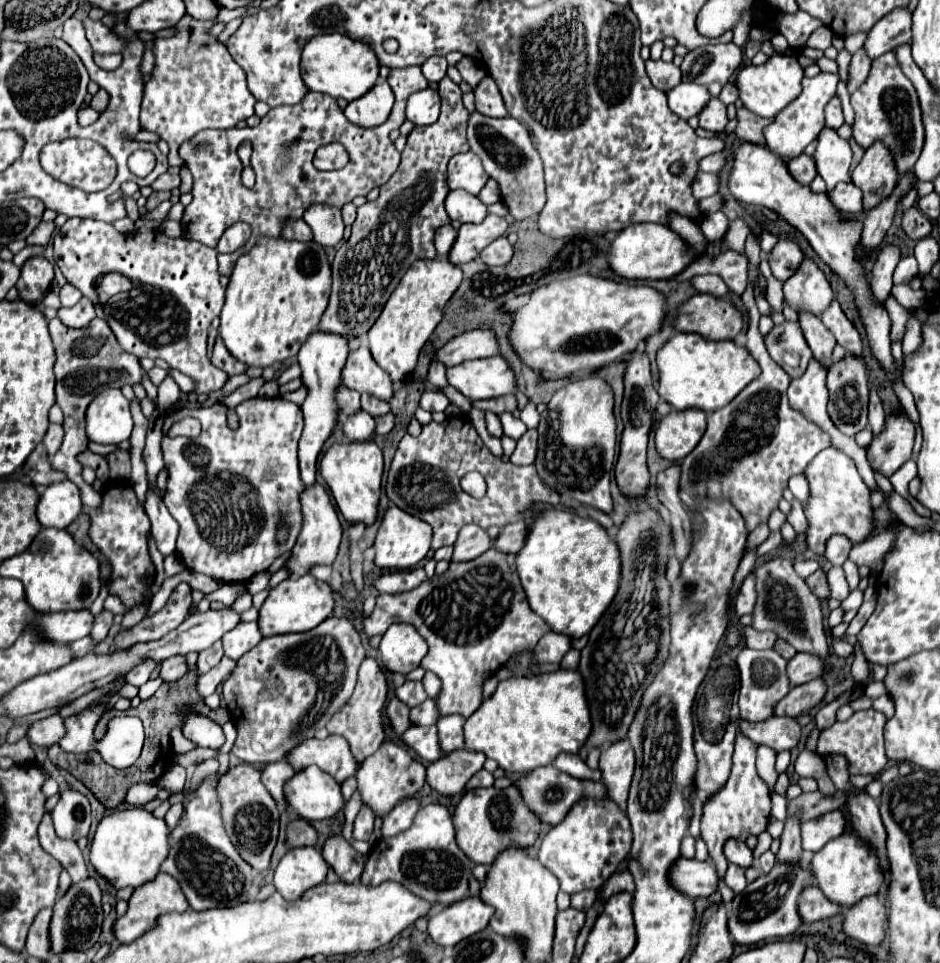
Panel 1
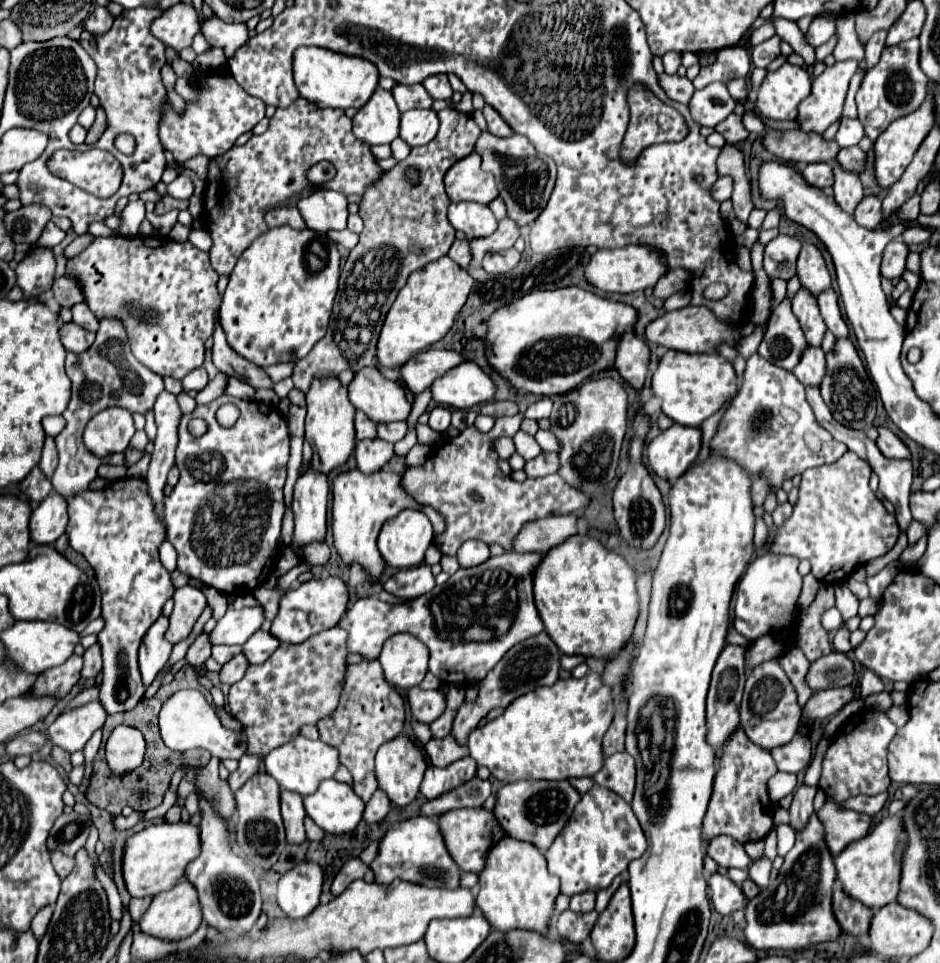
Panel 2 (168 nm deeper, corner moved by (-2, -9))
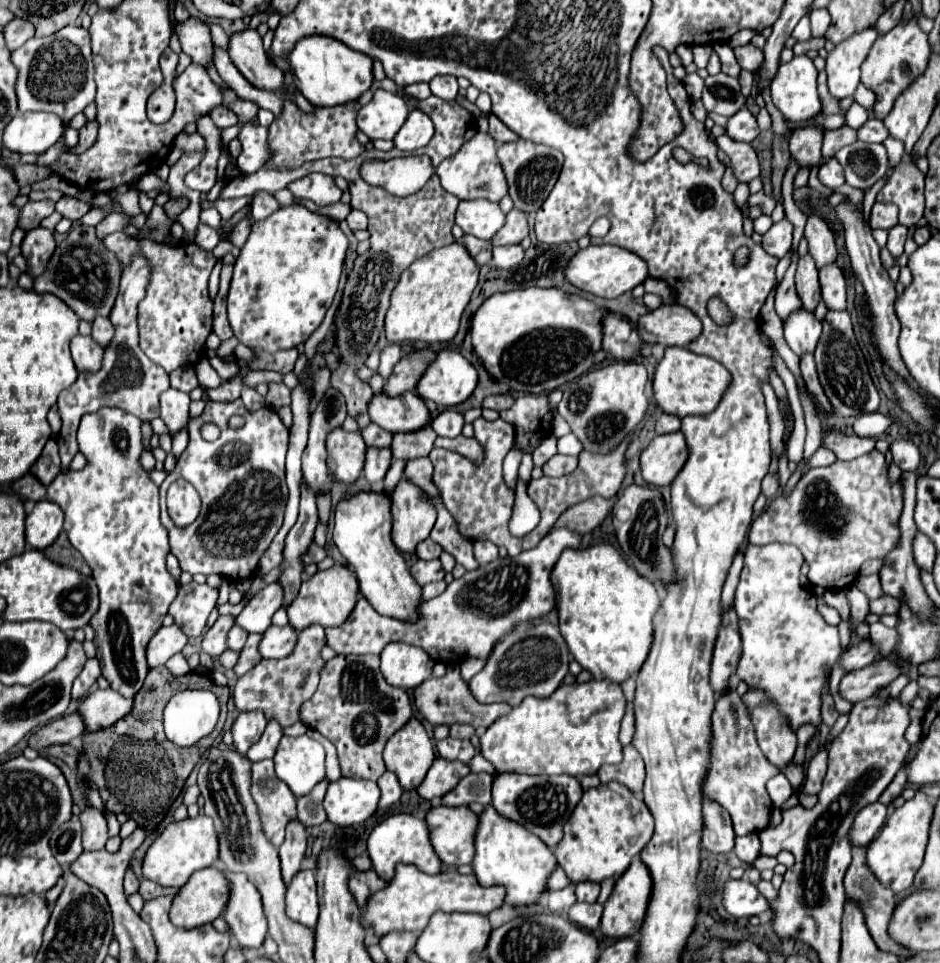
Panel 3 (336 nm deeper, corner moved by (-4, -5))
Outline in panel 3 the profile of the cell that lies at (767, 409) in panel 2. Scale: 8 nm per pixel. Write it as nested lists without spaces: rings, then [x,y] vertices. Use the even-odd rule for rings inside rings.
[[[837,431],[827,433],[823,447],[833,449],[839,459],[855,459],[861,457],[863,453],[869,453],[875,449],[875,439],[873,437],[847,437]]]

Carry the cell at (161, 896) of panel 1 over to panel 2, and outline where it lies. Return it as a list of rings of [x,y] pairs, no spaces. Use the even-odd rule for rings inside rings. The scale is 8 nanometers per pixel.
[[[181,879],[173,889],[155,895],[149,909],[139,919],[143,933],[163,941],[185,939],[199,927],[199,923],[201,907],[197,891],[185,879]]]

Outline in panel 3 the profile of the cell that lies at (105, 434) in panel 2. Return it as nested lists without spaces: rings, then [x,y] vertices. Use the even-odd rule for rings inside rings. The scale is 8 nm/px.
[[[115,407],[99,409],[81,419],[77,441],[87,465],[81,471],[61,471],[47,487],[47,501],[53,501],[63,509],[63,529],[71,545],[85,557],[99,587],[99,609],[89,625],[95,631],[93,643],[97,647],[101,675],[109,681],[111,689],[123,697],[135,697],[149,671],[145,659],[147,643],[155,631],[161,629],[163,617],[167,615],[167,609],[177,593],[177,581],[165,567],[165,559],[169,555],[169,537],[167,529],[159,521],[159,487],[139,463],[143,443],[141,421],[137,417],[131,417],[129,413],[123,413]]]

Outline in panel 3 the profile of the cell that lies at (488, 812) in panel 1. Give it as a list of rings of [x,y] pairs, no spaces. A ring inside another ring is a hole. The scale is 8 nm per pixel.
[[[435,805],[425,813],[431,845],[437,857],[451,867],[473,861],[477,815],[469,807]]]

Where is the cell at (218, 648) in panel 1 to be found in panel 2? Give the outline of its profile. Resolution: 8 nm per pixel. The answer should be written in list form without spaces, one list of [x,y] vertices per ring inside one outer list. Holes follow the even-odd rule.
[[[215,645],[213,647],[213,653],[211,657],[219,663],[219,665],[225,665],[229,659],[233,659],[237,653],[241,651],[241,647],[229,647],[229,645]]]

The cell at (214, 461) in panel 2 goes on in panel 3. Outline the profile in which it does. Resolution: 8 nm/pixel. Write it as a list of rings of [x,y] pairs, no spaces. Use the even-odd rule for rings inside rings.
[[[241,399],[233,403],[207,403],[201,417],[189,421],[189,445],[181,453],[177,467],[167,475],[159,487],[160,520],[169,531],[171,553],[179,559],[179,567],[191,575],[223,575],[229,579],[253,577],[261,555],[269,549],[273,537],[283,525],[283,513],[287,503],[285,485],[285,453],[289,445],[289,431],[281,423],[279,415],[265,407],[249,413]],[[231,415],[243,415],[245,425],[239,431],[227,427]],[[215,423],[221,429],[217,441],[207,443],[201,437],[201,425]],[[263,471],[263,473],[249,473]],[[267,471],[267,473],[265,473]],[[179,477],[195,485],[203,499],[199,519],[179,529],[171,523],[165,507],[167,487]]]

